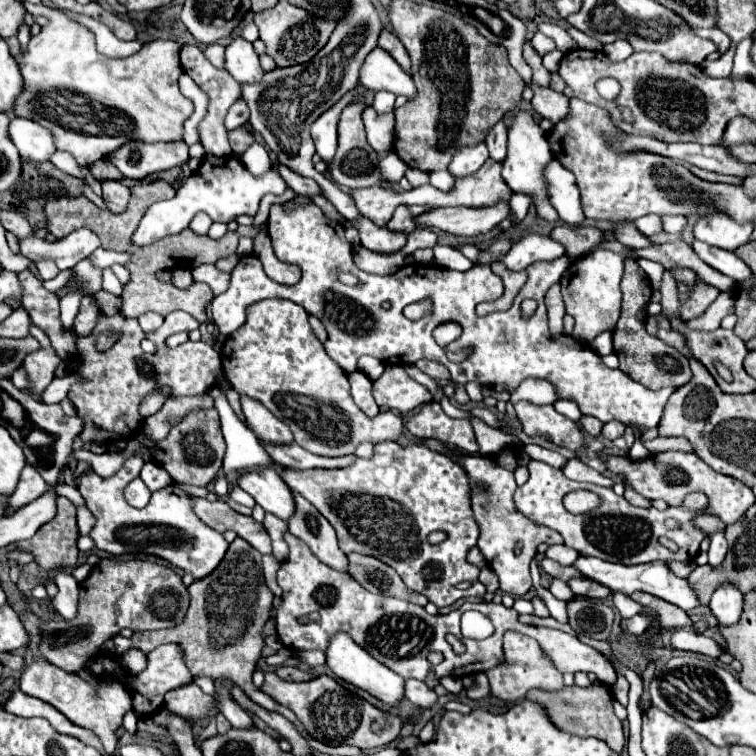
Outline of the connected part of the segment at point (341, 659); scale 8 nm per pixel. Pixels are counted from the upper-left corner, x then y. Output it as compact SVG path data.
M335 634L327 646L327 666L333 670L333 674L365 692L369 692L371 696L379 698L383 704L387 704L389 708L393 708L395 704L399 704L405 698L405 680L391 672L387 666L383 666L381 662L377 662L375 658L371 658L361 646L357 646L347 634Z

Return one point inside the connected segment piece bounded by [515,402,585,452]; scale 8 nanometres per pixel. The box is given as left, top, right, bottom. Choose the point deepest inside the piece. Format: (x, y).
(536, 420)

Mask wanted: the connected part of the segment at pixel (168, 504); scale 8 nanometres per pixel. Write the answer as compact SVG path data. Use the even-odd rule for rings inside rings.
M133 456L111 478L101 478L95 472L83 474L79 478L77 490L85 498L87 508L97 518L97 524L89 534L95 540L95 548L105 550L113 556L139 554L139 552L153 554L183 568L185 572L191 572L195 580L207 576L223 560L229 542L223 538L221 532L209 530L209 526L205 526L201 518L193 514L195 496L187 494L175 484L151 494L149 504L141 510L129 506L123 496L123 490L131 480L139 476L143 465L141 456Z

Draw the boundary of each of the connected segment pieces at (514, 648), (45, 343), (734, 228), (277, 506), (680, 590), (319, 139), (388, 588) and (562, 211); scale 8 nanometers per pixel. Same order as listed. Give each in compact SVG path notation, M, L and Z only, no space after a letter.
M507 632L503 636L503 662L489 668L485 674L489 678L491 694L501 698L503 702L517 702L517 700L525 698L525 694L531 688L561 690L565 686L563 674L553 666L553 662L549 662L549 658L545 658L545 652L541 650L541 646L537 646L537 642L533 642L533 638L521 636L517 632Z
M31 326L31 336L39 340L41 348L25 358L23 368L27 372L29 392L35 396L41 396L45 392L45 386L49 386L49 382L53 380L53 372L55 372L57 364L61 362L61 358L55 354L55 350L43 330L39 330L37 326Z
M711 214L699 218L693 228L697 240L723 250L737 250L739 246L749 242L751 232L753 224L737 224L725 214Z
M257 468L239 478L239 486L249 492L255 502L269 514L289 522L295 510L293 490L273 468Z
M579 556L573 562L573 568L577 568L583 576L597 580L601 584L605 584L607 588L611 588L613 592L621 592L621 594L633 594L633 592L647 592L653 594L657 598L663 598L665 602L671 602L679 608L683 608L685 612L691 612L695 608L701 606L701 600L693 594L693 586L689 586L687 580L677 578L665 562L651 562L651 564L639 564L639 566L625 566L625 564L613 564L613 562L605 562L599 558L589 558L589 556Z
M357 86L353 90L349 90L349 94L345 94L335 106L331 106L327 112L323 112L313 124L311 124L311 136L315 140L317 146L317 154L323 158L323 162L331 162L331 158L335 156L335 148L337 148L337 122L341 118L341 110L351 102L361 98L365 92L365 86Z
M349 554L349 574L369 592L383 594L383 596L395 596L395 598L409 600L421 606L427 604L427 598L423 594L407 590L399 574L393 572L391 566L379 562L377 558L363 556L363 554Z
M557 160L549 162L545 176L549 182L549 200L559 212L559 218L569 226L581 226L585 222L585 214L581 210L575 176Z

